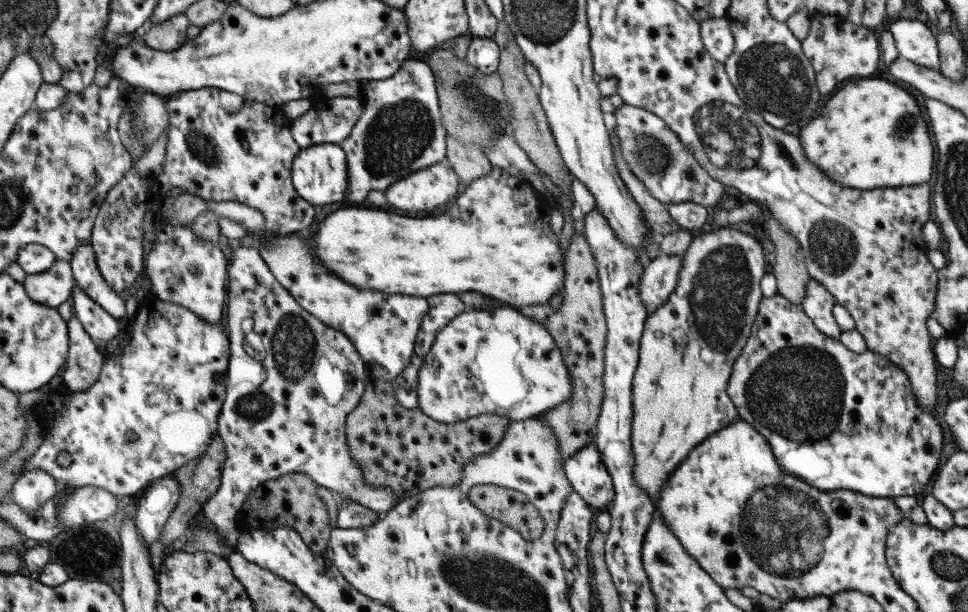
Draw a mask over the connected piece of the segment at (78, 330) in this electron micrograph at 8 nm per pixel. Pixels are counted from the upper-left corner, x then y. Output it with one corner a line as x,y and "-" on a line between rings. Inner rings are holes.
73,316
63,324
63,329
67,331
68,354
61,384
72,393
84,392
97,381
105,358

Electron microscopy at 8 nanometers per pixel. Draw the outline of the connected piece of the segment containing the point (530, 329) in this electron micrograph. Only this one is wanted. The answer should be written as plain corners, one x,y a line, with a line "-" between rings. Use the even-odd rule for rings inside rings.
511,306
494,310
472,309
451,318
431,344
416,381
417,407
436,422
453,424
483,413
505,416
512,421
537,418
570,397
572,383
551,335
539,322
-
469,371
472,377
465,376

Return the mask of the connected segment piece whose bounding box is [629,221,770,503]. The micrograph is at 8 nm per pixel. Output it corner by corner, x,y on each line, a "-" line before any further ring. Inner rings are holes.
762,221
751,222
749,225
721,228
715,230
715,232
708,231
692,237
689,246
681,256
681,269
679,269
679,273
677,273
677,283
675,283
673,291
669,293
667,300
661,303
659,308
655,308
651,314
648,314
645,319
638,348
637,367
635,374
633,374
632,377
632,428
629,434
629,441
631,441
631,451
633,451
633,481
635,481
635,483
637,483
638,486
649,496
649,499
651,499
651,502
653,503
656,502
656,495
660,490
662,490
662,486
664,486
665,481
667,481
669,473
677,468
677,465
687,457
687,453
689,453
693,447
696,447
709,435
726,428
729,424
739,419
733,403
731,403
727,397
726,385
734,360
737,359
739,351
741,351
741,348
745,345
747,337
750,336
750,328
754,317
756,316
759,300
762,298
760,280
763,278
763,274
765,274
770,265
769,257
763,254
759,239
755,239
756,235
764,237
-
671,330
681,330
681,332
683,332
681,338
685,340
685,345
679,347
679,344
675,342
675,339
669,335

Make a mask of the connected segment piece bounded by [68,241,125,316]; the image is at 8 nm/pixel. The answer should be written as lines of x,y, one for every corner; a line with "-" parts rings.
90,241
79,243
68,260
73,281
81,291
89,295
94,303
118,316
125,308
124,301
119,298
101,278
95,264
95,251

